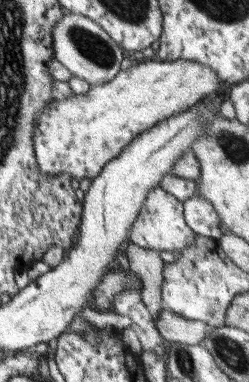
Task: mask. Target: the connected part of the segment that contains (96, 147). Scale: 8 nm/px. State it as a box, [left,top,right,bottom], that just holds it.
[33,58,222,181]

